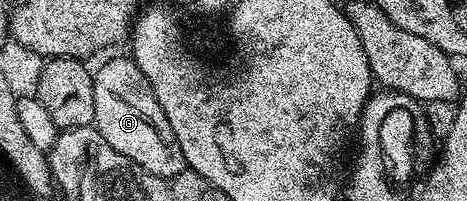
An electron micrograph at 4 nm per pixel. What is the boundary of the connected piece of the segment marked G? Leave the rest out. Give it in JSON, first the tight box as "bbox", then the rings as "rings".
{"bbox":[92,56,185,179],"rings":[[[131,56],[112,57],[99,70],[95,70],[92,82],[94,83],[94,127],[126,159],[138,163],[150,175],[158,175],[165,179],[177,177],[185,169],[182,147],[178,147],[178,139],[170,127],[170,119],[166,119],[166,111],[158,103],[146,75],[142,73]]]}

